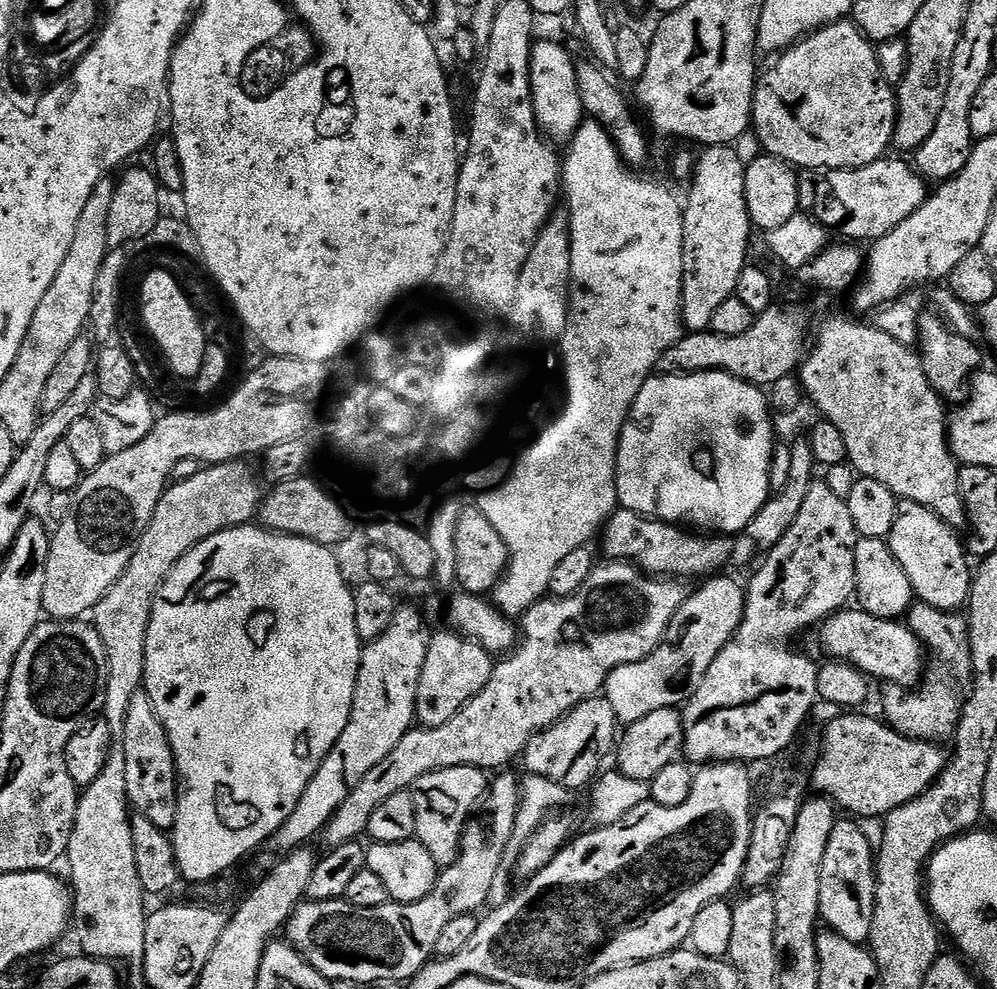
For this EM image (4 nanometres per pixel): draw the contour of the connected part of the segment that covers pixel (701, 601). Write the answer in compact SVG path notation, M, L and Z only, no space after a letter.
M724 574L708 578L696 593L689 595L674 614L664 640L645 660L618 666L608 676L603 695L614 706L614 714L621 725L627 726L654 714L654 710L679 709L702 686L706 670L718 654L736 635L744 621L746 588L736 580L727 580Z

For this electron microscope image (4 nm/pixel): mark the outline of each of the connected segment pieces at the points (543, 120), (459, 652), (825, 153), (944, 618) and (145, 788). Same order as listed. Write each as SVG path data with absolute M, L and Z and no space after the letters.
M552 40L533 43L530 78L532 79L532 101L536 111L536 120L541 129L553 141L571 141L580 131L580 125L586 119L583 98L580 96L579 80L576 77L577 61L560 44Z
M443 630L432 632L428 637L426 663L422 666L422 674L418 678L418 694L416 695L416 718L425 728L442 726L442 722L450 722L470 698L474 698L490 682L490 674L494 667L493 653L487 652L475 640L468 640L459 632Z
M851 19L835 20L824 28L808 33L791 48L779 53L776 65L759 77L752 123L763 151L777 156L800 170L825 168L861 168L875 160L885 159L892 148L896 130L898 96L888 85L873 41L865 36Z
M913 603L906 613L906 623L910 631L920 639L921 644L930 653L930 663L922 677L919 686L909 690L901 684L885 683L884 688L884 713L883 719L889 728L901 732L912 740L927 740L929 742L951 741L956 734L956 727L960 715L964 710L966 701L966 686L964 683L971 681L974 676L972 669L972 646L968 637L968 621L959 611L943 612L929 604Z
M141 690L130 698L130 710L126 710L124 727L124 749L126 750L126 790L129 805L139 815L150 818L154 826L170 830L178 814L178 781L176 763L166 730L158 722L154 706L148 693Z

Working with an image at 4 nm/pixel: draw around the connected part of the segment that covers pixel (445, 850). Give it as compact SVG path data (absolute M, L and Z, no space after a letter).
M454 766L426 774L412 784L410 791L414 798L416 815L415 839L419 840L422 846L426 846L426 850L430 850L430 858L434 858L437 869L448 868L460 855L460 840L464 836L464 827L477 811L484 793L488 791L490 780L484 776L487 776L485 769Z

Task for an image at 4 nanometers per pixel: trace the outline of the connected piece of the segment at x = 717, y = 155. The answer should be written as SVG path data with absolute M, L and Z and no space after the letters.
M714 144L703 149L704 152L694 164L690 177L692 189L688 192L688 204L684 208L684 326L688 332L709 331L714 322L714 313L722 302L735 296L742 270L750 262L748 247L752 244L754 225L748 213L746 200L746 162L736 153L735 147Z

